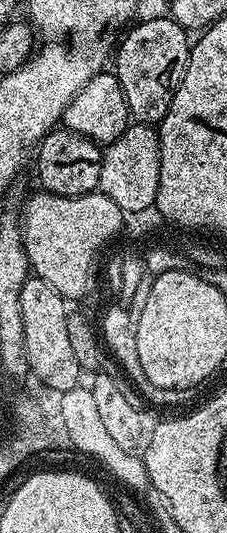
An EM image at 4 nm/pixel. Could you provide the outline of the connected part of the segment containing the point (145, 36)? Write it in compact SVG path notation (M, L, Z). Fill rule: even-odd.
M169 16L150 18L139 26L133 26L125 31L126 39L119 46L117 43L112 70L120 80L131 119L134 122L161 124L170 110L176 88L180 88L180 80L184 80L192 38L185 28Z

